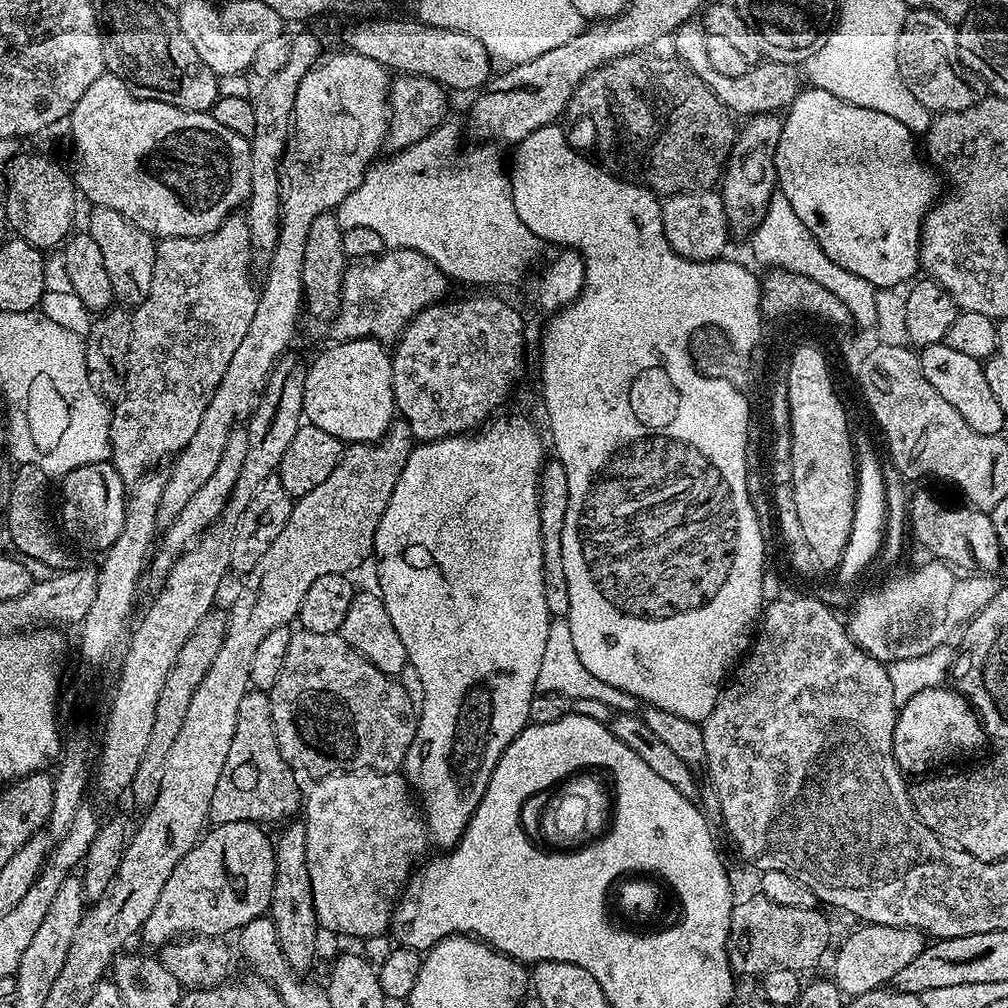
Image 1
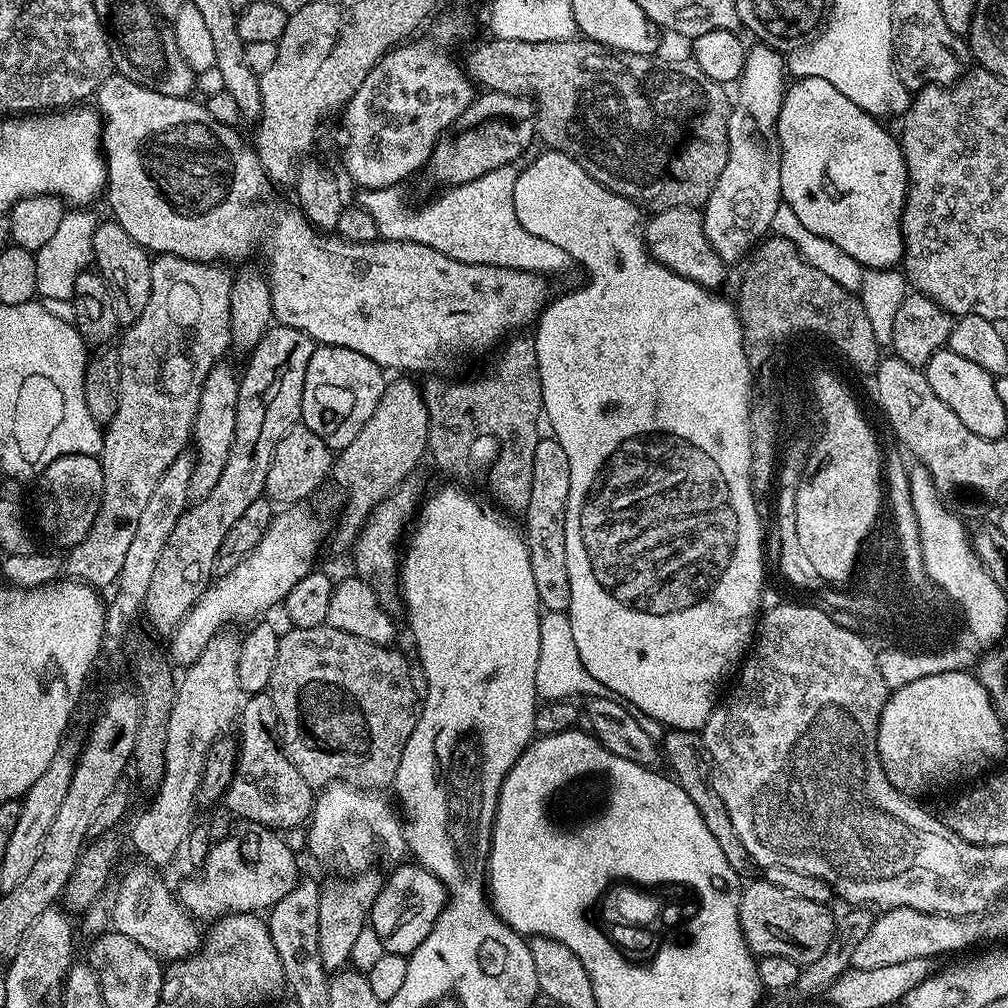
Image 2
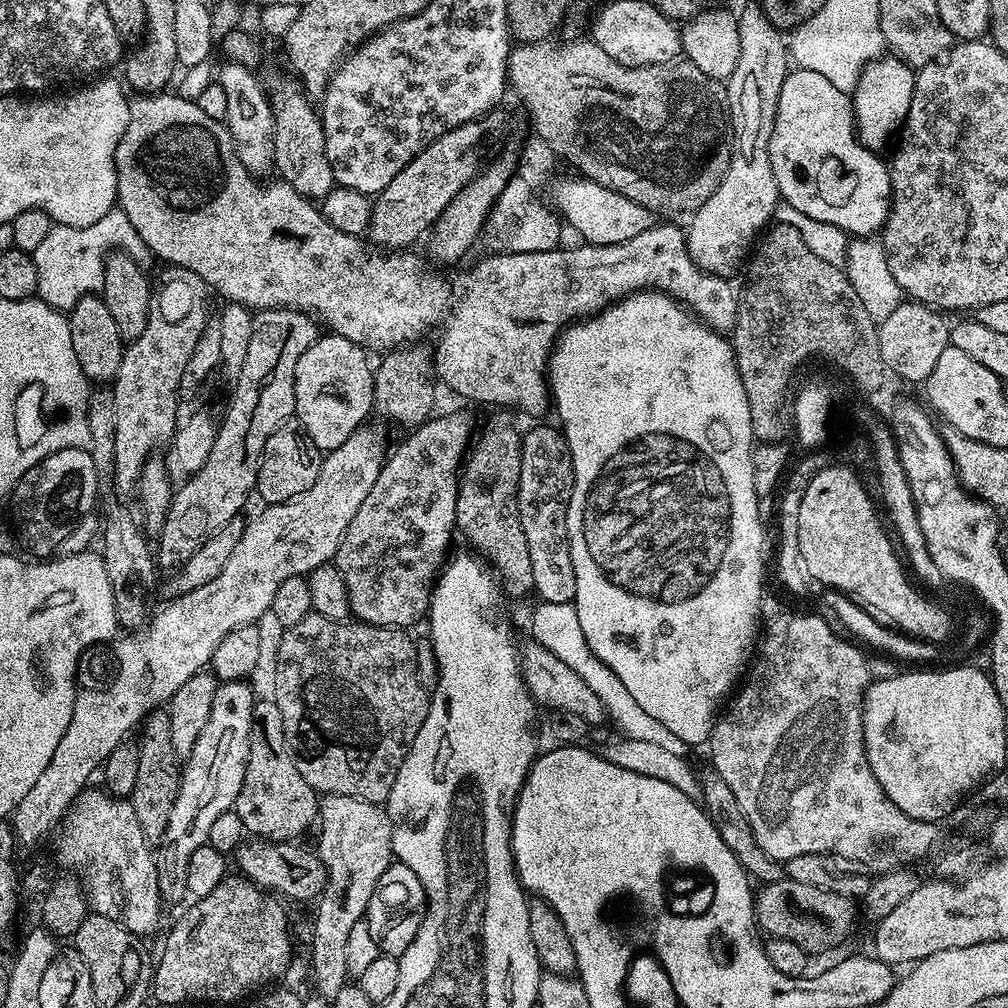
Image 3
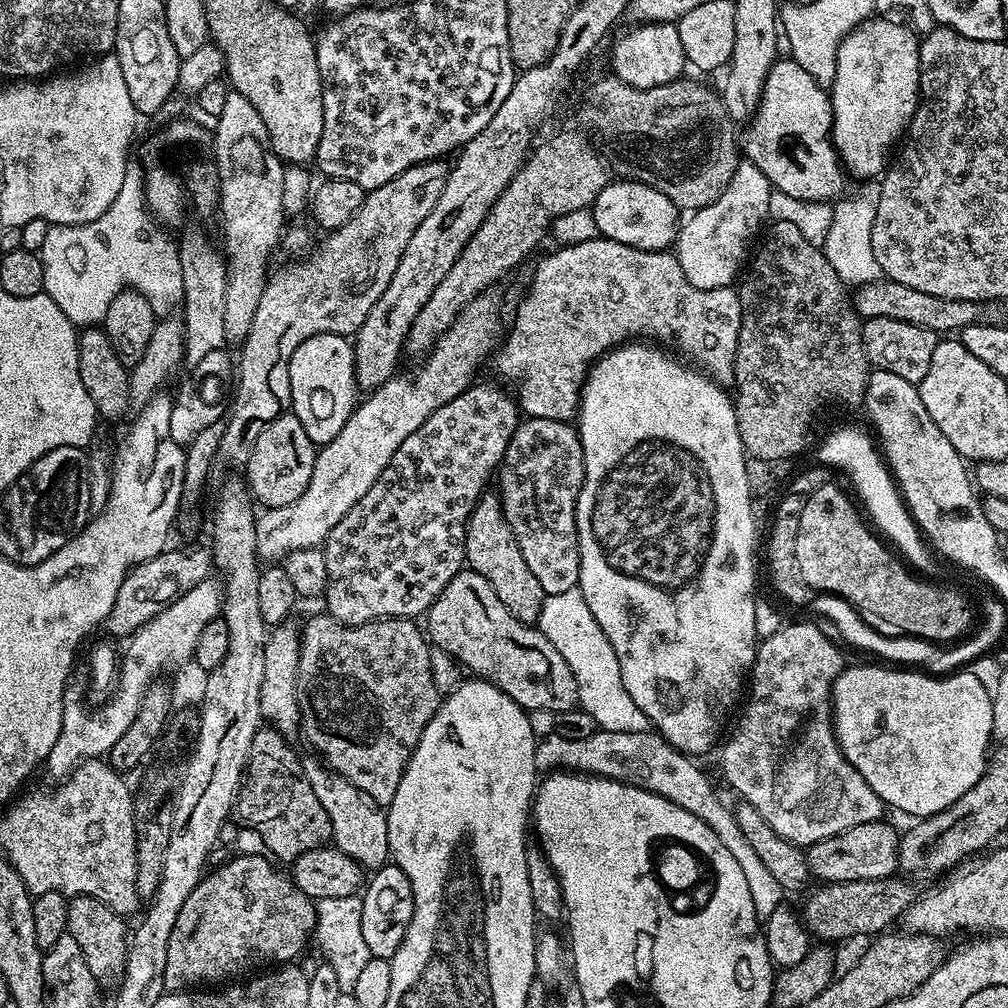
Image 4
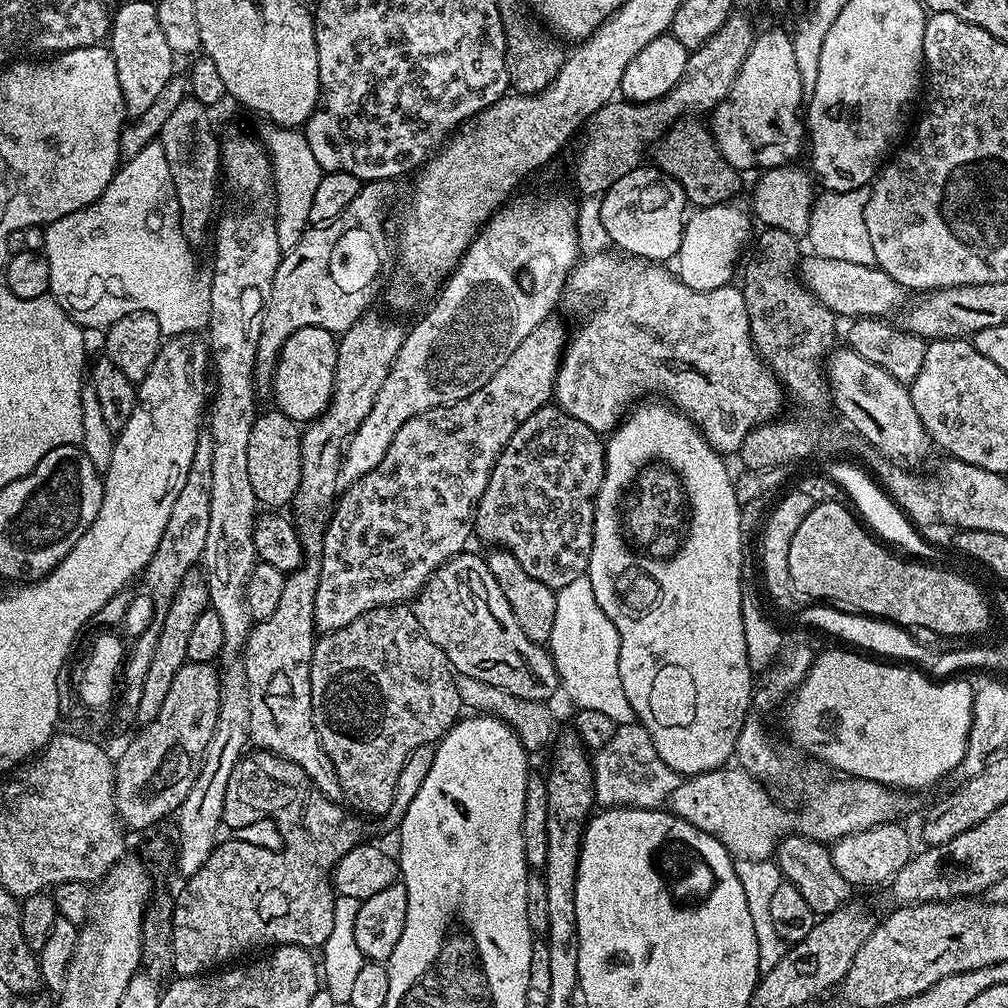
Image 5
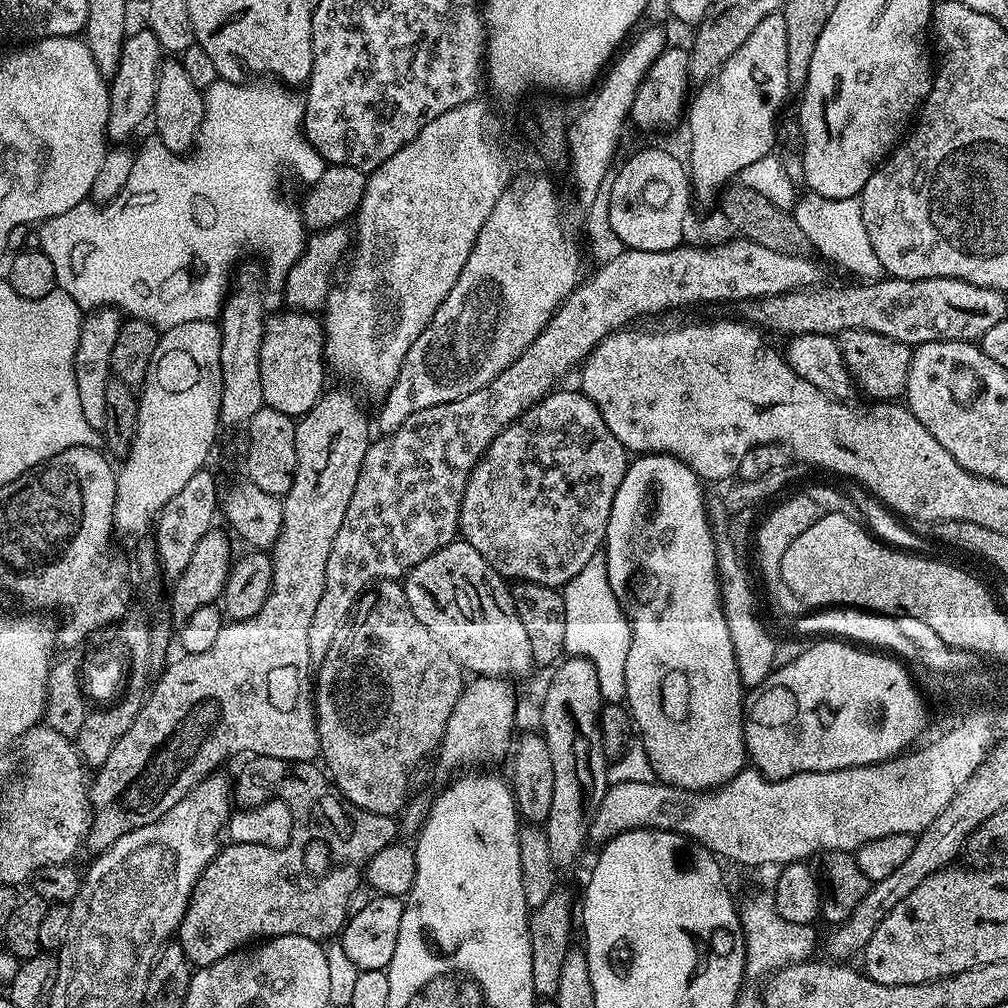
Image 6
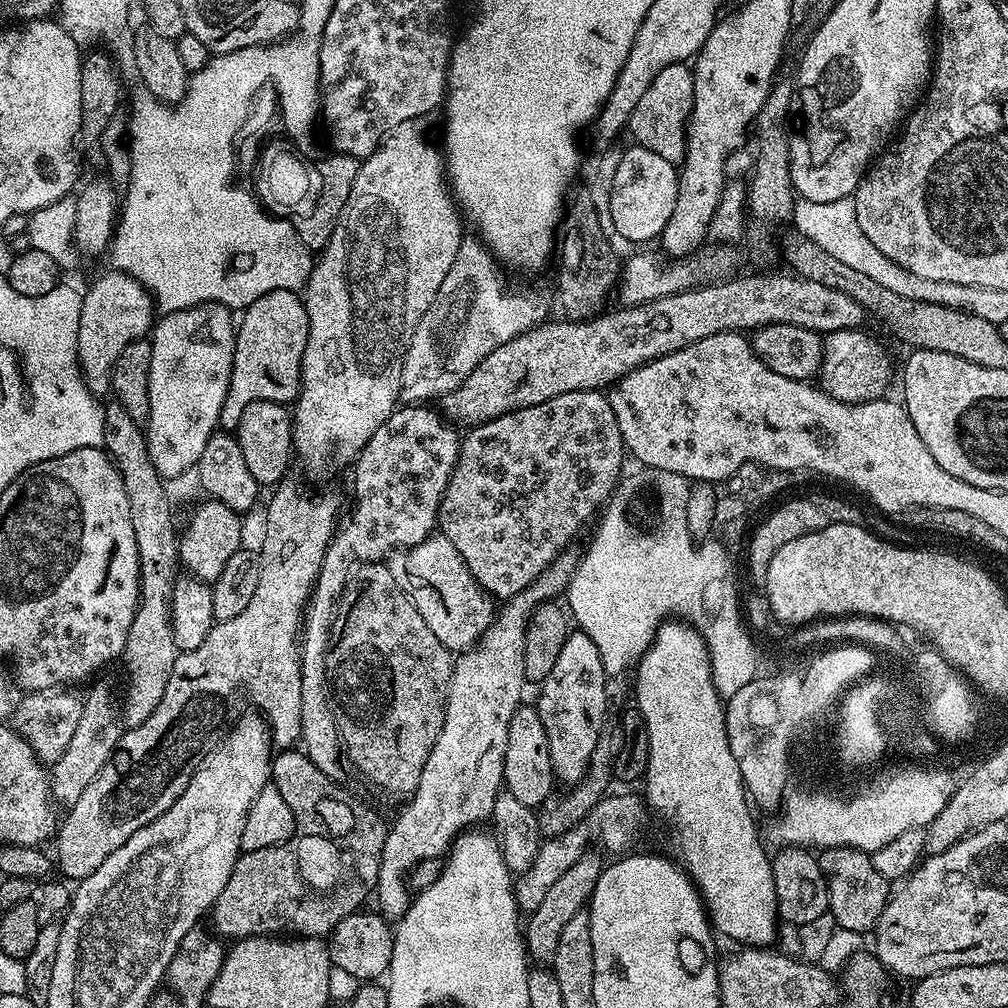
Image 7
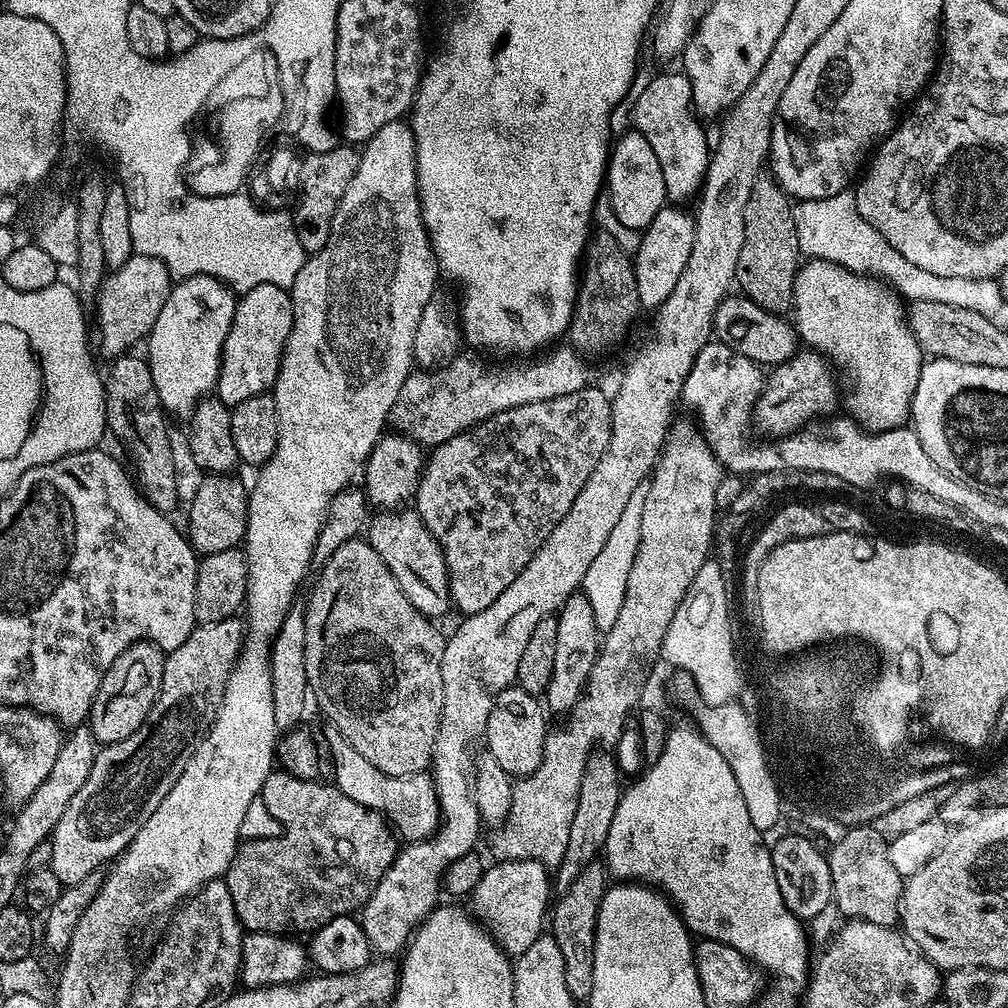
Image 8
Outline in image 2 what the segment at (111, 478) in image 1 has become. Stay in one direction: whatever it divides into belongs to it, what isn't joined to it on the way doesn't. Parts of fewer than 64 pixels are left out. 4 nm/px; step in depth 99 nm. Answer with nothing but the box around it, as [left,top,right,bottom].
[36,454,104,550]

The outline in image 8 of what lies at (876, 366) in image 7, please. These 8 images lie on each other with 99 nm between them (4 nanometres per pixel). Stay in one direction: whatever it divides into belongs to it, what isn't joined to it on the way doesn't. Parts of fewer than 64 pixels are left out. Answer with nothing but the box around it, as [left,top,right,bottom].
[752,350,836,438]

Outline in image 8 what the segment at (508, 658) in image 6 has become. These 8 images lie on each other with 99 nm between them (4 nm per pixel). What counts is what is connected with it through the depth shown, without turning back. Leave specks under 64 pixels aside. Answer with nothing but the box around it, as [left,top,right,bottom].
[366,510,453,618]

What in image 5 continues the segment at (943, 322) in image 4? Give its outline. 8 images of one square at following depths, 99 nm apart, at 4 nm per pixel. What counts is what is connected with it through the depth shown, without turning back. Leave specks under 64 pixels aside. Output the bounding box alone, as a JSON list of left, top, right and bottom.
[798,254,905,318]

